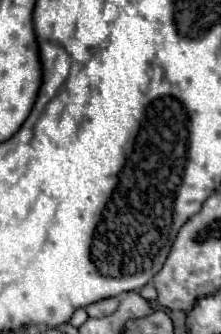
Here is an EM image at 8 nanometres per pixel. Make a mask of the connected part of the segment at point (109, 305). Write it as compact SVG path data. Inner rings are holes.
M106 298L106 300L100 300L100 302L90 304L86 308L86 312L88 312L90 318L102 318L102 316L112 314L116 308L118 308L118 298Z

